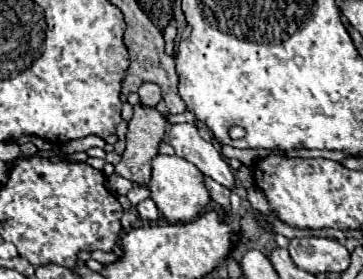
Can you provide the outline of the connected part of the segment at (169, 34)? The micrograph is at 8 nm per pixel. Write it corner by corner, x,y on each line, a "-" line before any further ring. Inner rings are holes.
169,23
163,31
165,41
165,53
167,55
173,55
173,47
175,47
175,35
177,35
177,29
175,29
175,23

